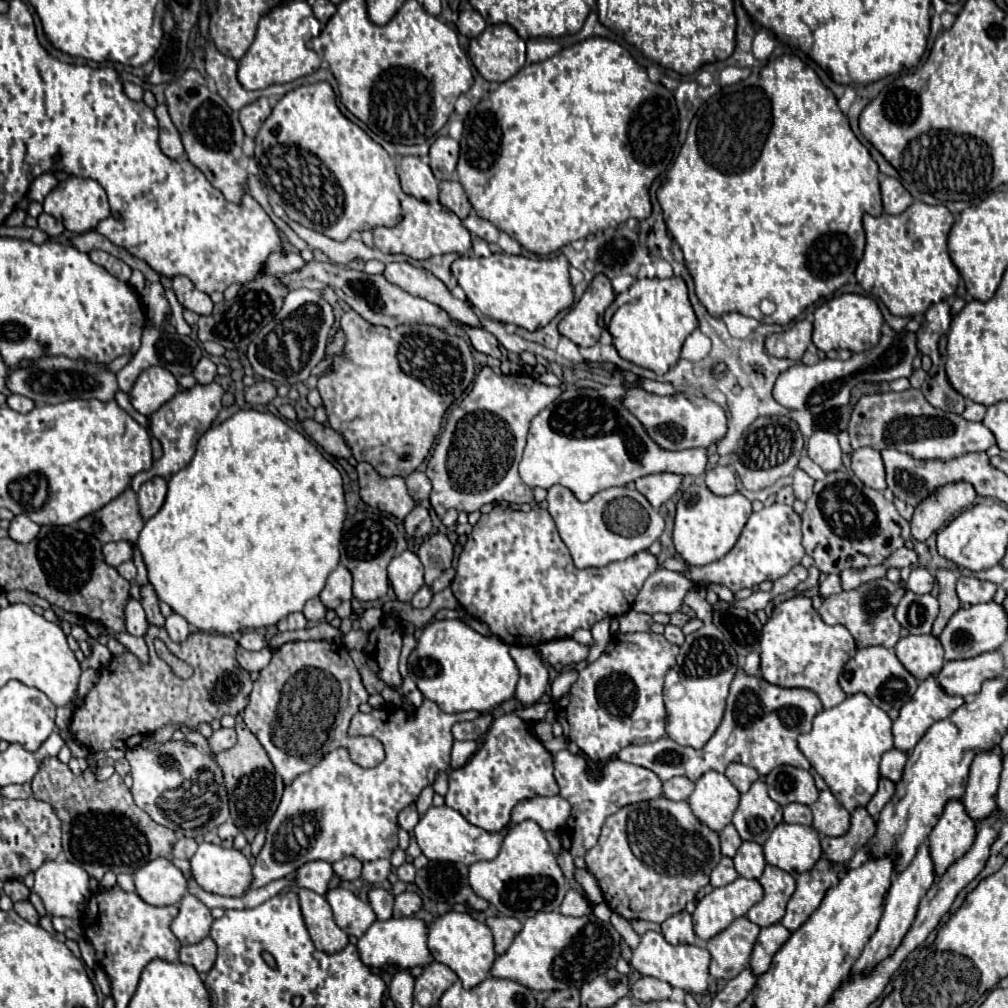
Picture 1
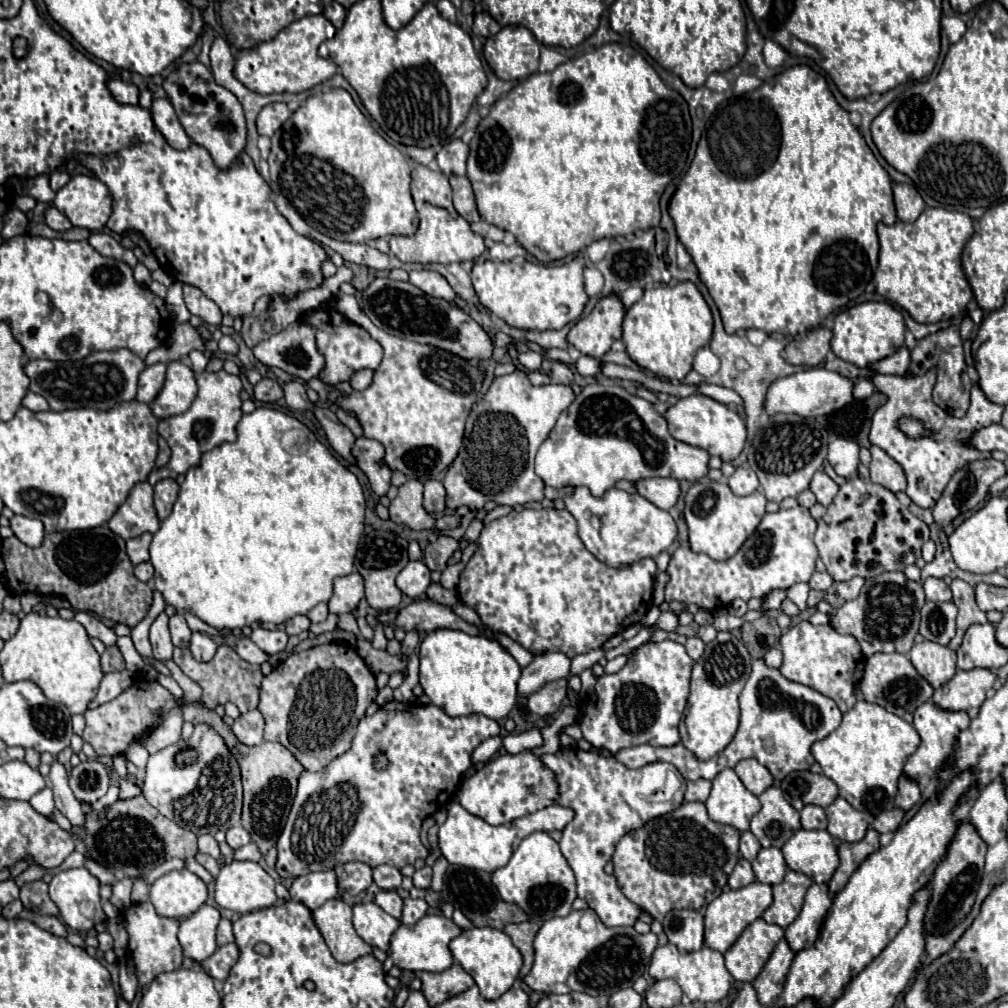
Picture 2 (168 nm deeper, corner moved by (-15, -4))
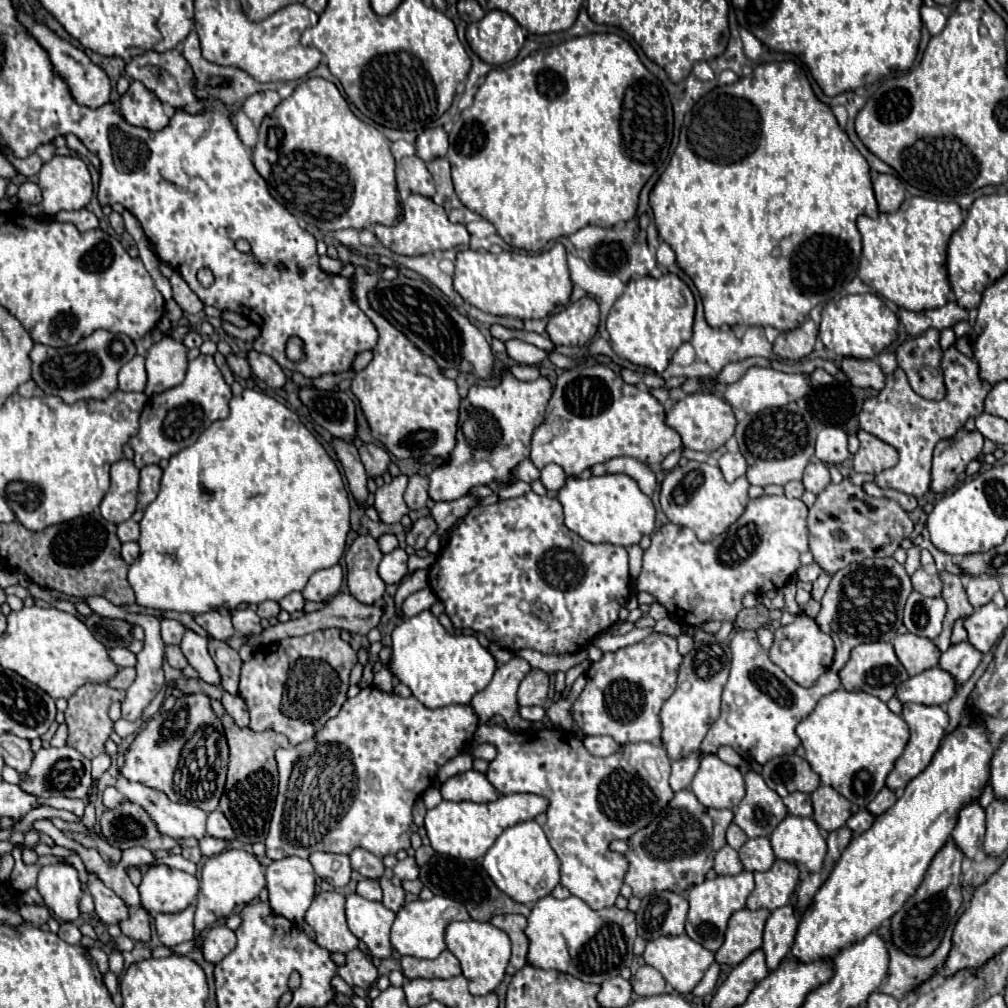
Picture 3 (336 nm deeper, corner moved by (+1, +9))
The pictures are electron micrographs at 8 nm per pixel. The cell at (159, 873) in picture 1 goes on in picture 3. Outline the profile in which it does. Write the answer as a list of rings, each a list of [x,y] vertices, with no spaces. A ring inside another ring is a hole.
[[[158,865],[148,869],[138,889],[148,913],[180,913],[196,899],[200,883],[190,873]]]

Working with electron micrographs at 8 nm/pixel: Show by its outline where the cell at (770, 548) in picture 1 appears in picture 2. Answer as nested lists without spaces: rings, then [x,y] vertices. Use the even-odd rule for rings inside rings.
[[[802,506],[790,508],[790,510],[778,510],[774,514],[766,514],[762,522],[758,524],[756,532],[744,542],[742,550],[738,550],[732,558],[716,562],[706,554],[696,554],[690,548],[678,548],[672,554],[672,560],[668,564],[670,582],[666,584],[666,602],[678,600],[682,604],[698,604],[702,608],[724,608],[734,598],[750,600],[750,598],[764,598],[774,588],[790,588],[796,582],[808,582],[814,574],[814,564],[818,560],[818,550],[814,546],[814,532],[816,532],[816,520],[810,516],[810,512]]]

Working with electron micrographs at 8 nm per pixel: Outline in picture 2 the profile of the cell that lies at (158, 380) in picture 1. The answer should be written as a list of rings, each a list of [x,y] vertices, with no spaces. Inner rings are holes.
[[[178,360],[170,362],[166,370],[166,382],[150,404],[150,410],[158,420],[186,412],[196,398],[196,390],[196,378],[190,366]]]

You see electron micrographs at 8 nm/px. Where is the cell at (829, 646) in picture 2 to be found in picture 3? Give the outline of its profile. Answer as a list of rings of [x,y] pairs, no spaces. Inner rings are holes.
[[[798,615],[794,619],[794,623],[790,623],[786,627],[778,627],[774,631],[774,645],[768,651],[768,655],[792,681],[796,681],[802,687],[810,687],[832,665],[834,643],[832,643],[830,635],[822,633],[820,627],[816,627],[814,619],[810,619],[806,615]]]

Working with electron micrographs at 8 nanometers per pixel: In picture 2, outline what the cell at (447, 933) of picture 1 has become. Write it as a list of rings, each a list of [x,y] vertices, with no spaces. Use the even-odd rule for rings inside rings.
[[[470,928],[464,930],[460,936],[456,936],[450,942],[450,952],[454,956],[454,960],[474,978],[476,986],[480,988],[480,994],[486,1000],[494,1000],[500,994],[504,994],[514,980],[520,974],[522,968],[522,956],[518,952],[518,948],[512,944],[510,936],[506,936],[502,930],[496,928]]]

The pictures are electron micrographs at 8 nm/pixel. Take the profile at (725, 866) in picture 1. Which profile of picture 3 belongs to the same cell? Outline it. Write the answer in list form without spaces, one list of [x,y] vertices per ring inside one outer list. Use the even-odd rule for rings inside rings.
[[[724,845],[718,853],[716,853],[716,861],[714,861],[714,871],[718,875],[736,875],[740,873],[744,867],[740,863],[738,851],[732,849],[730,845]]]

